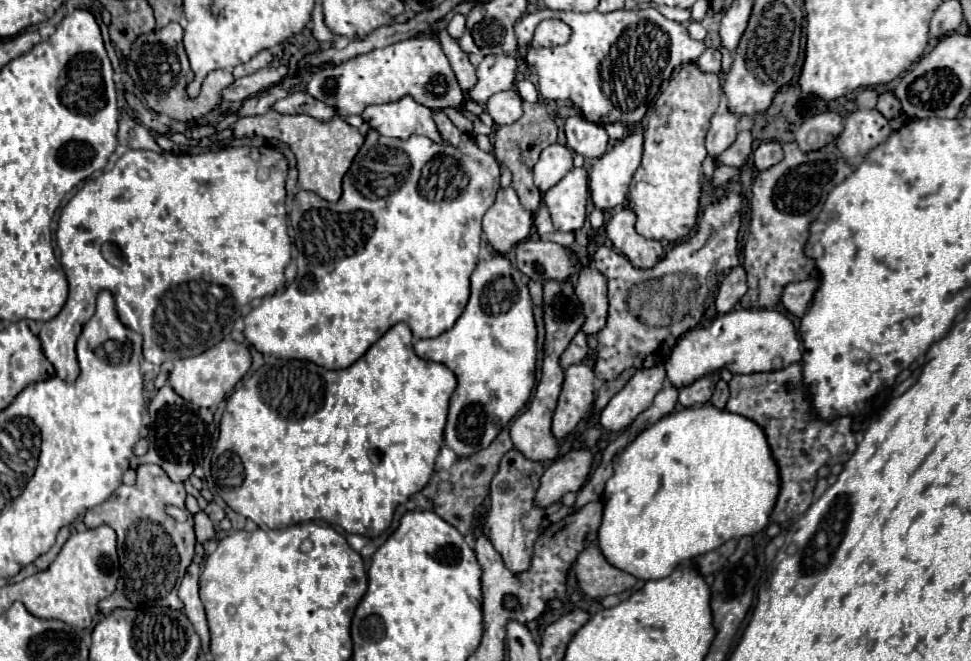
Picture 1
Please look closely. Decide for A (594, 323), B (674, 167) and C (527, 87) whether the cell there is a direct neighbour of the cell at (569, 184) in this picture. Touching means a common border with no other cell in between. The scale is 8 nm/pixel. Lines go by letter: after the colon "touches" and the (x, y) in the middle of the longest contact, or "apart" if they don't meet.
A: apart
B: apart
C: apart

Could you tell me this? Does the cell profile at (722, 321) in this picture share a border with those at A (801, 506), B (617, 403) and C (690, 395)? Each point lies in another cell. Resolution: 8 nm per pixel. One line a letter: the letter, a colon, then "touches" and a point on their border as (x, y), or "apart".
A: touches (769, 370)
B: touches (665, 372)
C: touches (694, 380)

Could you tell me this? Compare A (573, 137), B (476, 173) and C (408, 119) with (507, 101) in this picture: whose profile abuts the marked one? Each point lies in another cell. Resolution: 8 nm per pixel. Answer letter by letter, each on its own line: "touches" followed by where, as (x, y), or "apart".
A: apart
B: apart
C: apart

